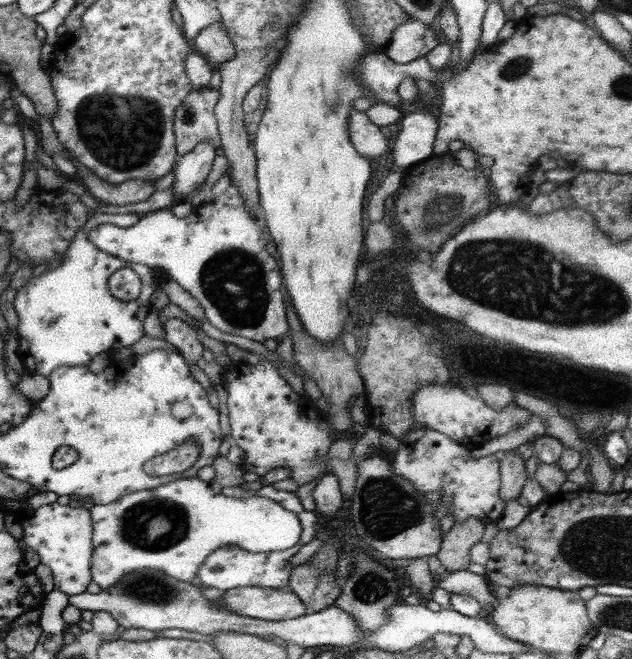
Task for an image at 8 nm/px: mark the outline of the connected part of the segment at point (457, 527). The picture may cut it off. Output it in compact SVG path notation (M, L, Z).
M468 517L464 522L456 522L444 536L437 558L446 572L466 570L471 560L470 549L480 542L485 523L476 517Z

